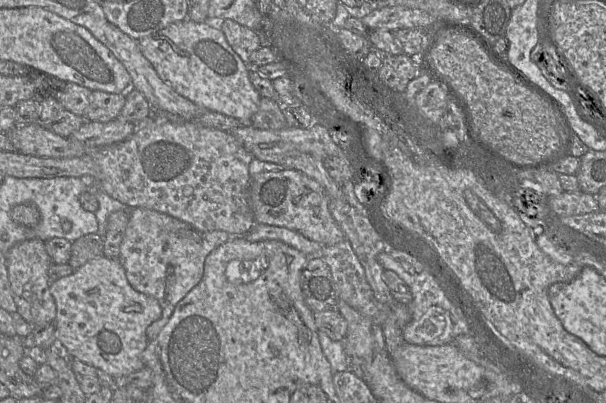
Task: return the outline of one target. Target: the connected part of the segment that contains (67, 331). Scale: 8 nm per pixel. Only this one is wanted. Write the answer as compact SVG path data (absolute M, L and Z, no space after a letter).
M101 255L88 260L72 274L52 281L50 292L56 303L56 338L67 358L76 358L113 377L125 377L145 366L146 331L161 316L161 306L156 298L130 285L117 258Z

